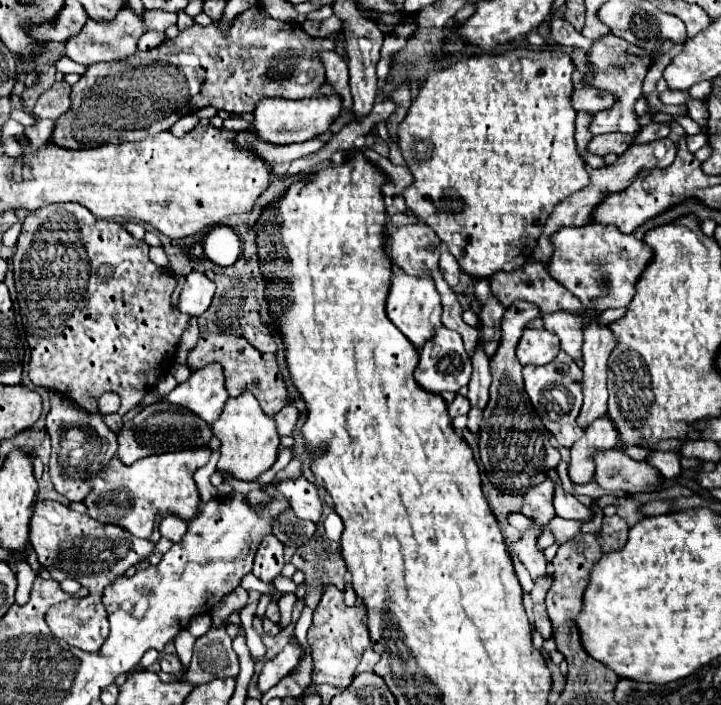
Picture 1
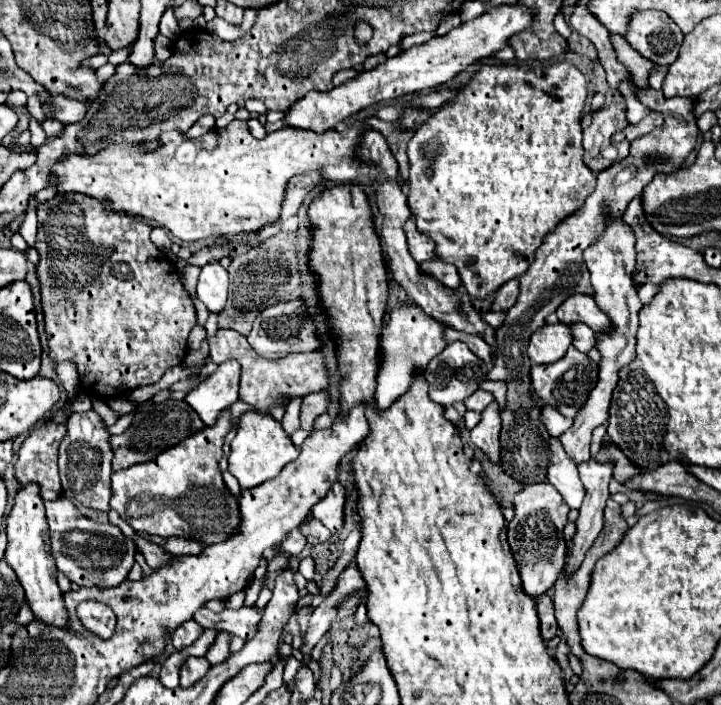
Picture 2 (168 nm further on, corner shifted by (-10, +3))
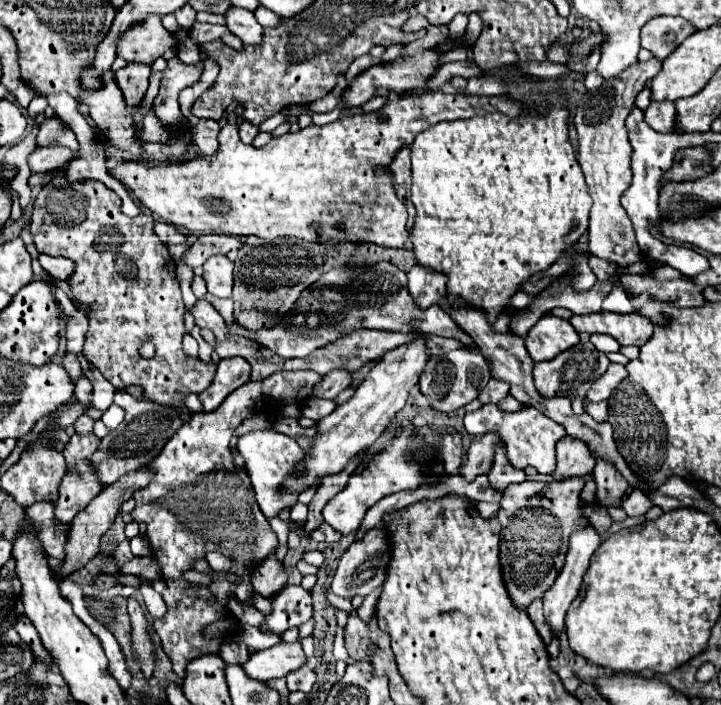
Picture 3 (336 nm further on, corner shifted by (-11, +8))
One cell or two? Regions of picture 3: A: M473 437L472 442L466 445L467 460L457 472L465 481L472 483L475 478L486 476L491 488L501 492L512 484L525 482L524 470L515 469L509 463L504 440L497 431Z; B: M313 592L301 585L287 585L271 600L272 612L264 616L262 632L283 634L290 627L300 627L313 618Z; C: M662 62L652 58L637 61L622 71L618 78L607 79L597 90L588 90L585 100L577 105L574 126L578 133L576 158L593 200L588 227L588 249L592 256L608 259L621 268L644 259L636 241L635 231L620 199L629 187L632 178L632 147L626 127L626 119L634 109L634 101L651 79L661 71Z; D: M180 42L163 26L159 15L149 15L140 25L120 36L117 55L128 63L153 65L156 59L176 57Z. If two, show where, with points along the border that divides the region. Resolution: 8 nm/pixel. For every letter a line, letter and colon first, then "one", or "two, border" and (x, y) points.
A: two, border (502, 445), (500, 443), (494, 448), (493, 462), (486, 476)
B: one
C: one
D: one

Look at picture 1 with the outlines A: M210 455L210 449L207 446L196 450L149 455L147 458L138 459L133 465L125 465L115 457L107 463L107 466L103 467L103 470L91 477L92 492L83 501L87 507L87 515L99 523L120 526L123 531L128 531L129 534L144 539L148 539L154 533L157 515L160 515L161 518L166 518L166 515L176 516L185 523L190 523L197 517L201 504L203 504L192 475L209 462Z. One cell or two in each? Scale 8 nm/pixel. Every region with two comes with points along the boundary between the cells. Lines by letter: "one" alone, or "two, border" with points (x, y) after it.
A: one

